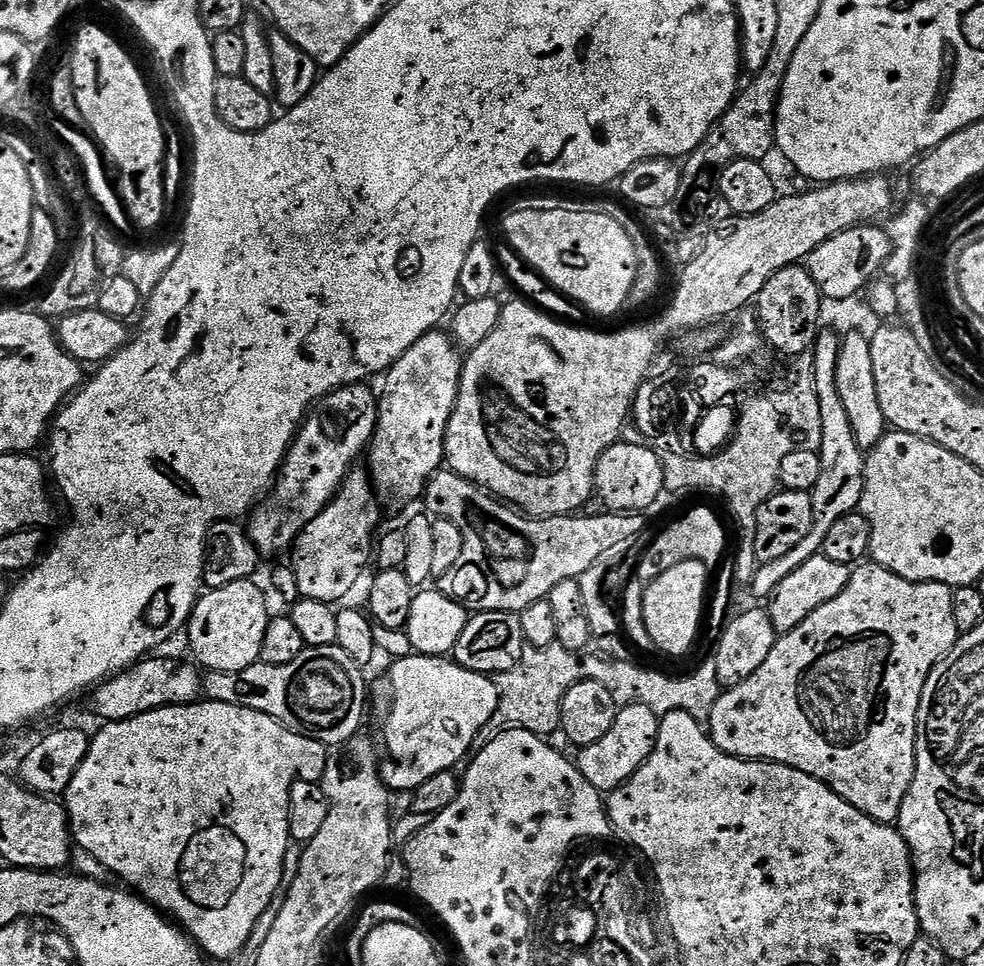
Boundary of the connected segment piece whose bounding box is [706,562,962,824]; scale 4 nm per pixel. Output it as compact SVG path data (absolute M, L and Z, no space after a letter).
M864 562L853 571L848 585L830 602L818 606L814 614L810 614L794 630L783 633L777 639L774 650L770 650L766 662L746 678L746 682L738 682L738 686L721 691L713 706L712 716L706 723L707 731L720 751L727 756L738 756L741 760L767 760L769 764L785 764L794 770L802 770L802 774L810 774L810 778L818 778L830 790L834 790L850 806L862 810L879 824L892 824L899 821L902 802L912 785L916 773L916 723L918 710L922 702L922 690L928 681L928 675L934 670L939 660L945 660L962 633L954 622L953 589L947 584L934 582L910 582L882 565L875 562Z

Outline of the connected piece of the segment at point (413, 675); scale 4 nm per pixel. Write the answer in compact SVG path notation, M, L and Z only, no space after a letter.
M413 654L395 661L391 667L388 672L388 688L392 691L392 705L384 716L384 748L392 760L385 764L383 761L379 770L384 783L393 793L412 792L422 786L426 778L453 771L457 767L455 764L473 751L472 743L479 738L483 728L487 729L491 725L498 710L500 689L496 687L491 675L466 670L452 658Z

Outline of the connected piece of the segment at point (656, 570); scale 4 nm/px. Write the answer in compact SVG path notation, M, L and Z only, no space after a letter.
M692 508L681 520L676 520L673 524L668 524L652 541L648 544L648 549L644 552L644 557L640 560L640 565L636 568L636 577L631 577L631 585L638 590L646 589L658 574L666 574L666 570L671 570L678 566L678 562L687 560L700 560L709 566L715 566L724 556L724 546L728 536L724 533L724 524L716 517L716 512L712 508Z

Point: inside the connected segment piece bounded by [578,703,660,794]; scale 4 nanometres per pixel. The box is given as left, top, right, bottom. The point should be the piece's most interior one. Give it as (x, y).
(610, 762)

